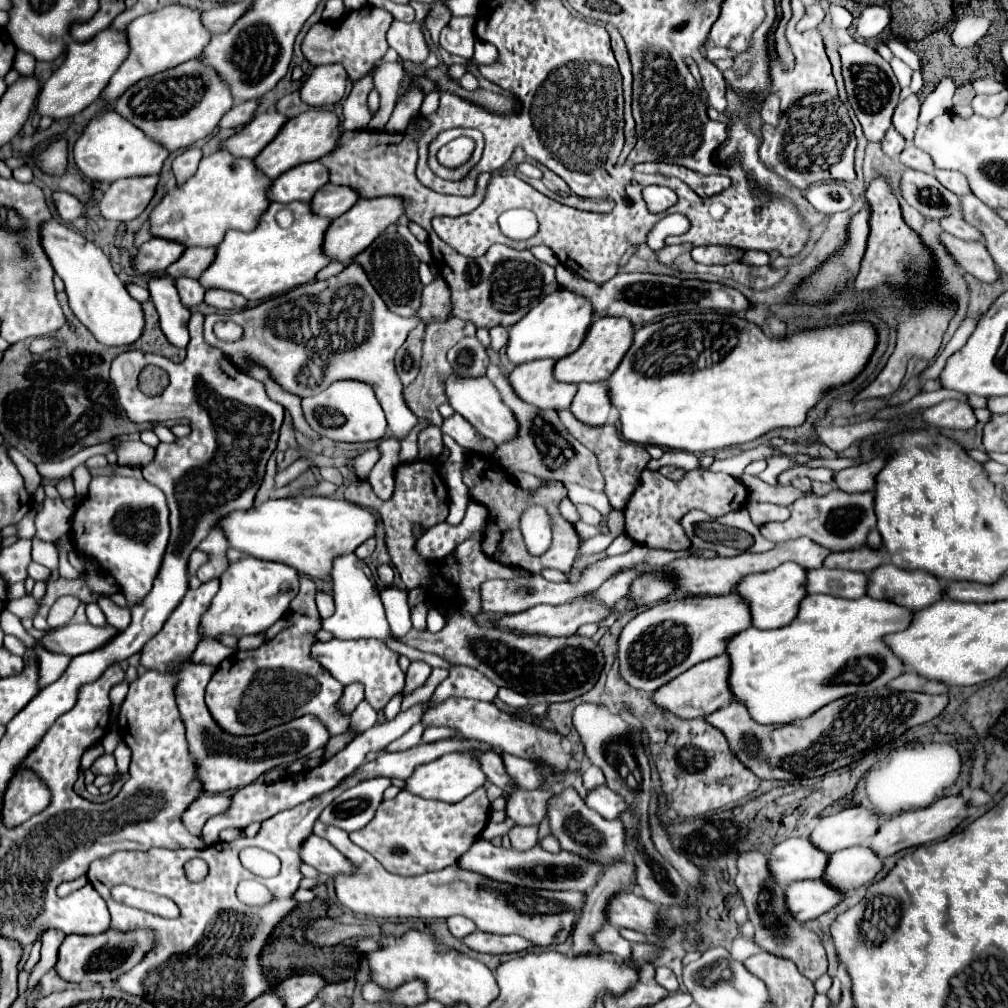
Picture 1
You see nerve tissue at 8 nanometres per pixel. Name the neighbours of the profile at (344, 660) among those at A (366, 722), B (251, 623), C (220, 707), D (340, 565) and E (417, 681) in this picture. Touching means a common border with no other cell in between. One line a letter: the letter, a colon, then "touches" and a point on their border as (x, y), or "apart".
A: touches (370, 706)
B: apart
C: touches (323, 666)
D: touches (369, 639)
E: touches (405, 683)

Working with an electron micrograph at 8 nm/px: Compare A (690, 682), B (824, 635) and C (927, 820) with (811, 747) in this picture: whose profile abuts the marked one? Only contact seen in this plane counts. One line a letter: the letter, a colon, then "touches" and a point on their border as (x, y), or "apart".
A: touches (718, 708)
B: touches (805, 717)
C: apart

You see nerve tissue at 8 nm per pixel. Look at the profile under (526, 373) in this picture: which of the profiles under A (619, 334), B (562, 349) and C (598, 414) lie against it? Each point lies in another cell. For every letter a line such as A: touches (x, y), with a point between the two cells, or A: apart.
A: touches (560, 380)
B: touches (536, 359)
C: touches (574, 396)

